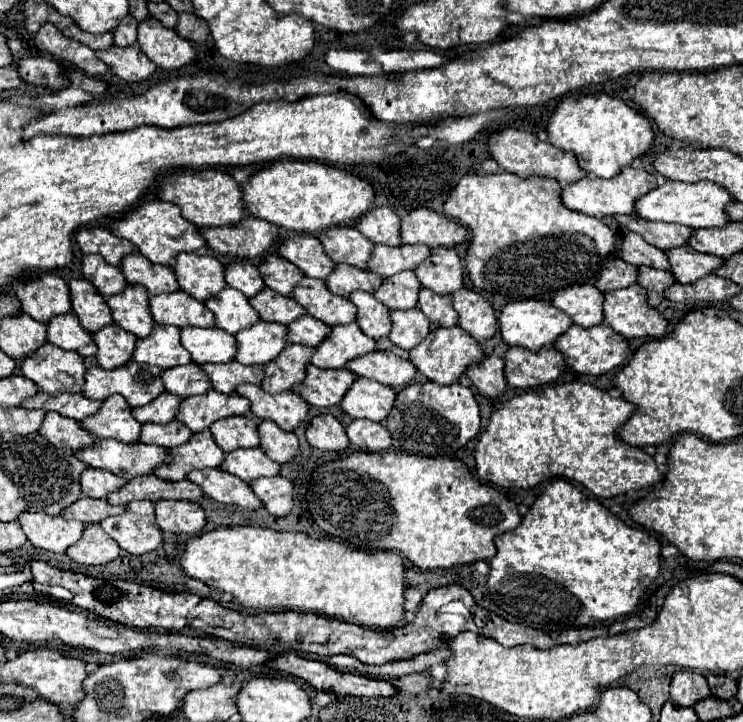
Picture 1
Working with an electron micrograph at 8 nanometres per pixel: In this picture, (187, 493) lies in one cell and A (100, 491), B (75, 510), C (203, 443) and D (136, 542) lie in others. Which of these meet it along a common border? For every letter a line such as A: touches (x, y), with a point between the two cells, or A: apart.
A: touches (115, 489)
B: touches (114, 504)
C: touches (167, 479)
D: touches (139, 499)

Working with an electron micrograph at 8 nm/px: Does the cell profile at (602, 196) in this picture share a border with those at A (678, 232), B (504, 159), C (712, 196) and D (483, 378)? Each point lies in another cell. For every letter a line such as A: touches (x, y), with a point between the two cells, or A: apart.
A: touches (623, 214)
B: touches (573, 181)
C: touches (642, 195)
D: apart

